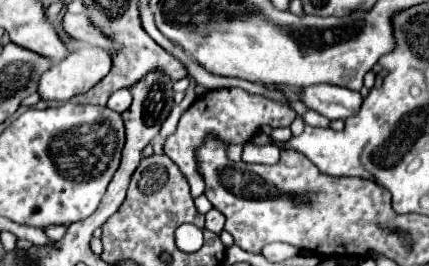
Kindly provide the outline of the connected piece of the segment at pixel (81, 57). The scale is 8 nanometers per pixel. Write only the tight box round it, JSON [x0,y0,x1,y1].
[37,47,111,101]

